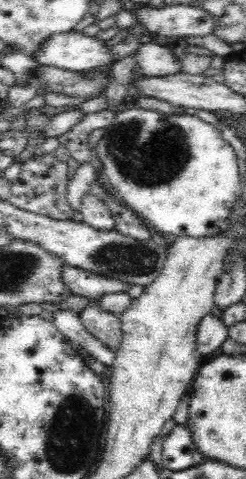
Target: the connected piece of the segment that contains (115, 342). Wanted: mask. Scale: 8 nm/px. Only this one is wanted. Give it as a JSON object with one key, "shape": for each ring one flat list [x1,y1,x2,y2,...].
{"shape":[[89,300,79,316,86,330,103,345,114,352,119,350,122,333,121,320,117,314,103,310,97,300]]}

